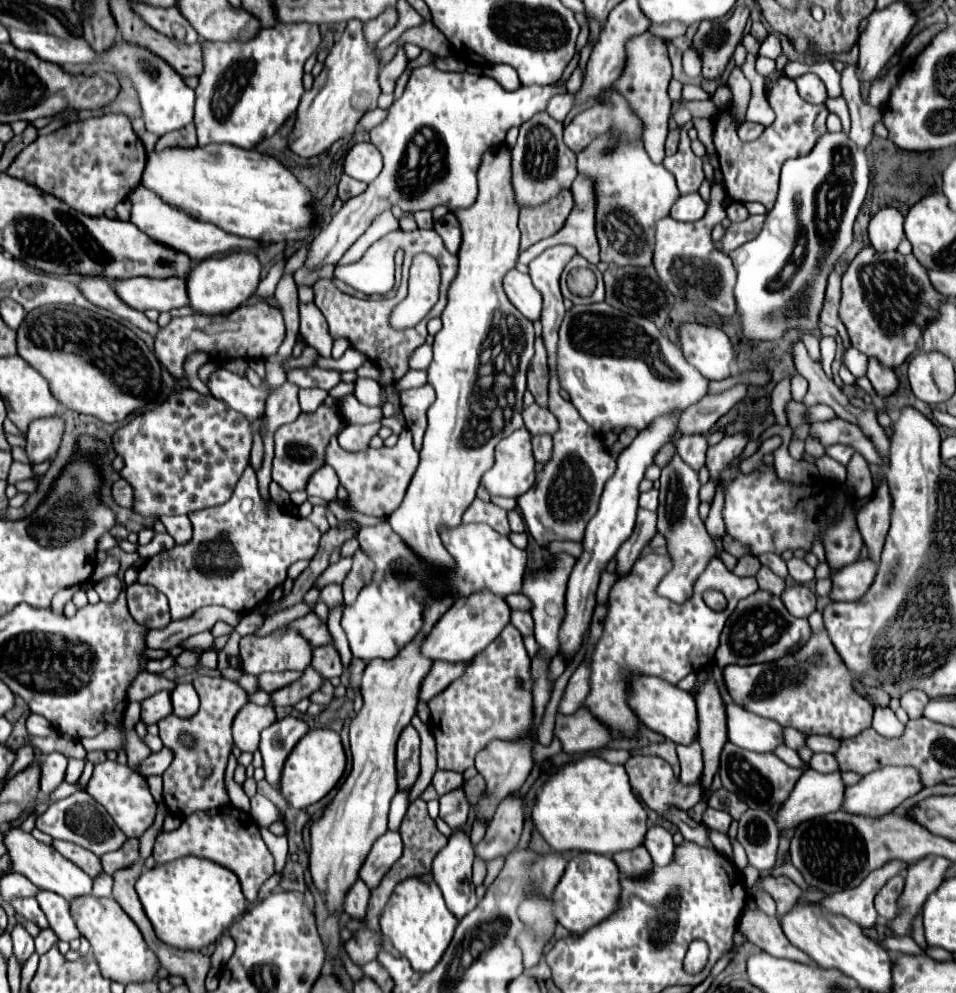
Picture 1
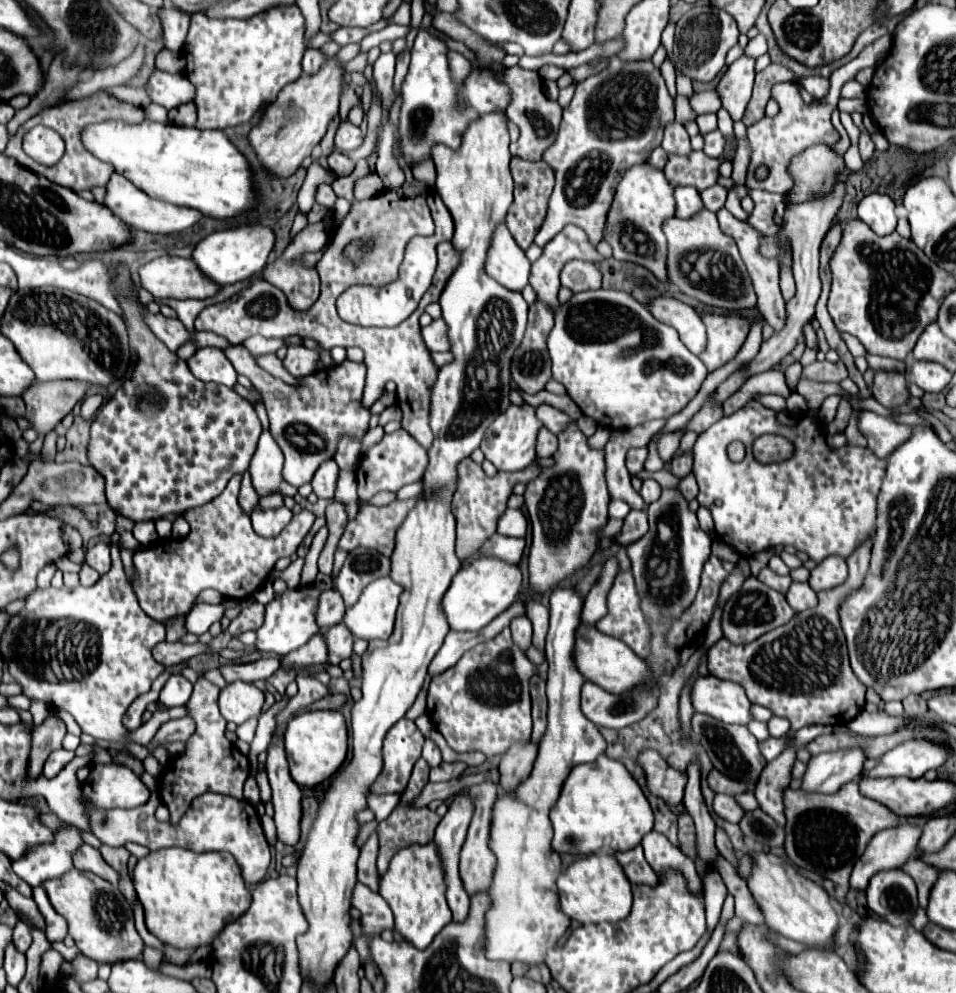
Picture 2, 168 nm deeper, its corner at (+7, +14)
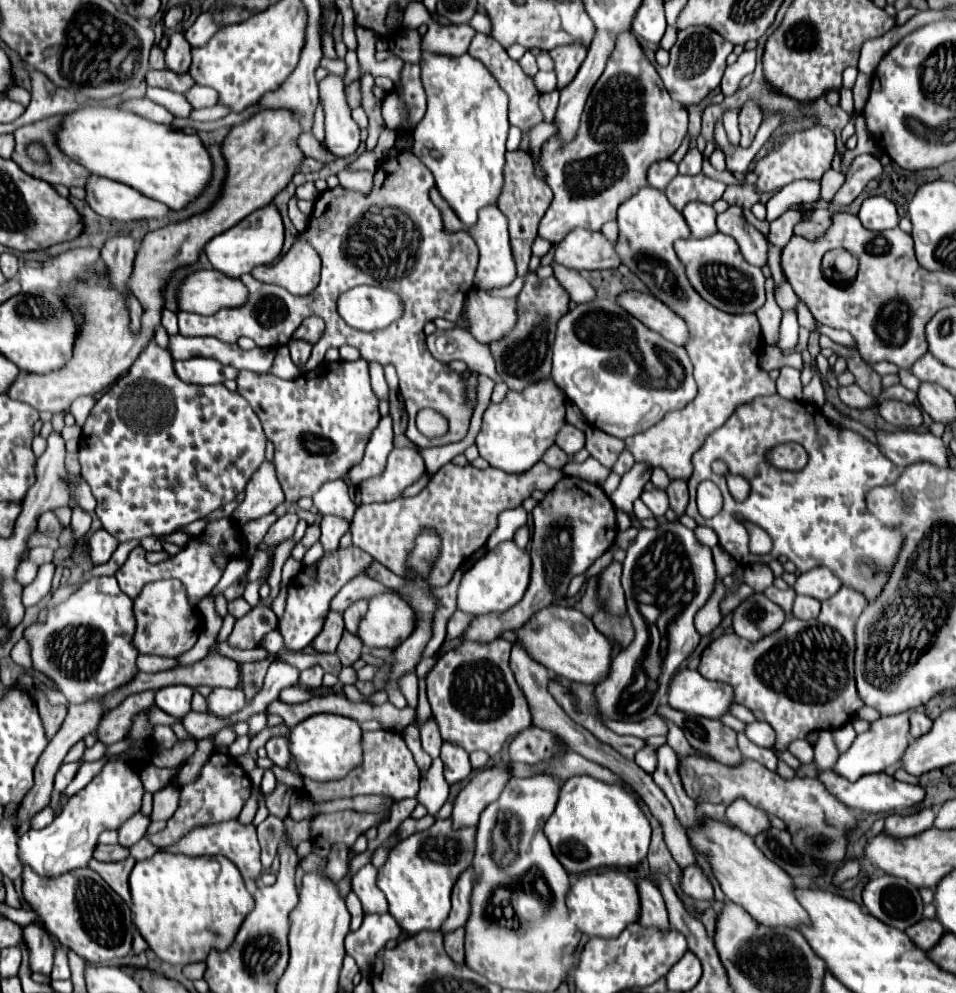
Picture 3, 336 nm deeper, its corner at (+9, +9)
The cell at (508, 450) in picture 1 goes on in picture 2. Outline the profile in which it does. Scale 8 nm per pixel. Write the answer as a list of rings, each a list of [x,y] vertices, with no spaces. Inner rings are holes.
[[[530,404],[524,406],[510,406],[506,412],[502,412],[486,430],[486,436],[482,440],[482,452],[486,456],[486,460],[490,460],[498,470],[502,472],[516,472],[516,470],[524,470],[528,468],[534,458],[536,458],[536,450],[534,450],[534,438],[538,434],[538,430],[542,428],[542,422],[538,422],[534,408]]]

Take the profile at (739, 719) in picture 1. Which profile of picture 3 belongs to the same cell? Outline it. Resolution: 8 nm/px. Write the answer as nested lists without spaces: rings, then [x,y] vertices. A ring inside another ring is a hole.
[[[680,669],[668,685],[668,705],[672,709],[718,719],[732,703],[732,687],[704,679],[694,669]]]

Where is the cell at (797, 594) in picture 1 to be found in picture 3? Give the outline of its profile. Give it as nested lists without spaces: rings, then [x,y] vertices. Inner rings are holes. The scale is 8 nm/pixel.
[[[798,595],[794,601],[794,617],[798,619],[816,619],[820,613],[820,601],[812,597]]]

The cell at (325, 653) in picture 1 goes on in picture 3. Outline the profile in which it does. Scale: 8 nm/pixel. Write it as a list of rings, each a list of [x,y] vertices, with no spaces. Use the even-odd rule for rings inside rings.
[[[344,631],[342,635],[342,641],[336,649],[336,655],[340,657],[342,665],[344,667],[350,667],[354,665],[358,659],[360,659],[360,651],[362,651],[362,641],[358,635],[352,635],[350,631]]]

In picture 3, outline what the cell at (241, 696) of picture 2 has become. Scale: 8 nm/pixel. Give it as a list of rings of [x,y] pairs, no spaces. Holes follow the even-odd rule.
[[[212,689],[208,695],[208,711],[218,717],[228,717],[246,705],[244,691],[240,689]]]

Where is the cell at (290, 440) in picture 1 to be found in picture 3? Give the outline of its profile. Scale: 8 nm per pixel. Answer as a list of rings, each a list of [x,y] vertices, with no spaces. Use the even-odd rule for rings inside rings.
[[[364,359],[336,361],[336,363],[324,361],[314,371],[304,373],[290,381],[274,375],[258,375],[252,371],[242,371],[236,383],[238,383],[238,393],[252,405],[254,413],[262,421],[266,437],[274,443],[276,477],[280,481],[286,501],[312,497],[326,481],[342,479],[356,463],[362,461],[366,443],[380,421],[378,399],[370,387],[368,363]]]

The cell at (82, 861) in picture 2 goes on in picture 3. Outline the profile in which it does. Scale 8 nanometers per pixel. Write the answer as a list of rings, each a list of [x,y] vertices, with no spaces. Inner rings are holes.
[[[126,857],[124,861],[116,861],[116,863],[102,863],[92,859],[88,863],[88,867],[92,867],[100,877],[104,877],[104,881],[130,905],[130,887],[128,887],[128,877],[130,871],[134,867],[136,859],[134,857]]]

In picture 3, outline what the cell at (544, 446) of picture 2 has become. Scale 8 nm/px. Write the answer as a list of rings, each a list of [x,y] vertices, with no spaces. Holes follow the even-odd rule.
[[[552,445],[552,447],[544,453],[542,461],[544,461],[546,465],[554,467],[554,469],[562,469],[562,467],[568,463],[568,455],[566,455],[558,445]]]

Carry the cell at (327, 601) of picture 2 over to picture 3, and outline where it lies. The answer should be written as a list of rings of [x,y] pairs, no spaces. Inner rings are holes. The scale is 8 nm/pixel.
[[[360,575],[356,579],[352,579],[334,599],[332,599],[332,609],[334,611],[344,611],[346,607],[350,607],[354,601],[358,599],[372,599],[374,595],[380,593],[388,593],[392,589],[384,587],[382,583],[378,583],[376,579],[370,579],[366,575]]]

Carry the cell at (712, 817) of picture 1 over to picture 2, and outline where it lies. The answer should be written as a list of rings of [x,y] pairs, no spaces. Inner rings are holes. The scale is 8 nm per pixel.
[[[716,794],[714,796],[714,802],[712,802],[712,808],[714,808],[714,812],[720,816],[720,818],[724,818],[724,820],[728,820],[728,822],[738,822],[738,818],[742,818],[742,808],[736,804],[736,800],[732,798],[732,796],[728,796],[728,794]]]

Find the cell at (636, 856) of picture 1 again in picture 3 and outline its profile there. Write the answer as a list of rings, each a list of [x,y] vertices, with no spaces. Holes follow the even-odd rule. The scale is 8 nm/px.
[[[650,879],[638,881],[640,901],[642,901],[642,913],[640,913],[640,925],[642,927],[656,927],[660,931],[668,931],[668,911],[664,905],[664,899],[656,885]]]

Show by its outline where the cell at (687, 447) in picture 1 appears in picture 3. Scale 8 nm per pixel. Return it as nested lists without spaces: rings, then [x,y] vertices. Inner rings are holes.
[[[670,481],[668,489],[666,489],[668,497],[670,497],[670,507],[672,511],[682,517],[684,511],[686,511],[686,505],[688,505],[688,487],[684,481]]]

